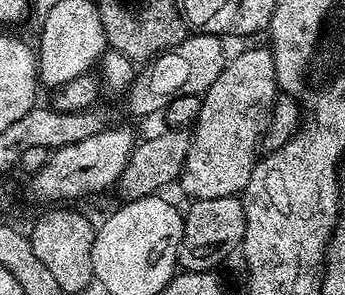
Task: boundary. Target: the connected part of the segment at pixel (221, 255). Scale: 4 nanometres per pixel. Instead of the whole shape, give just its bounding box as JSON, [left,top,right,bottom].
[177,196,245,273]

